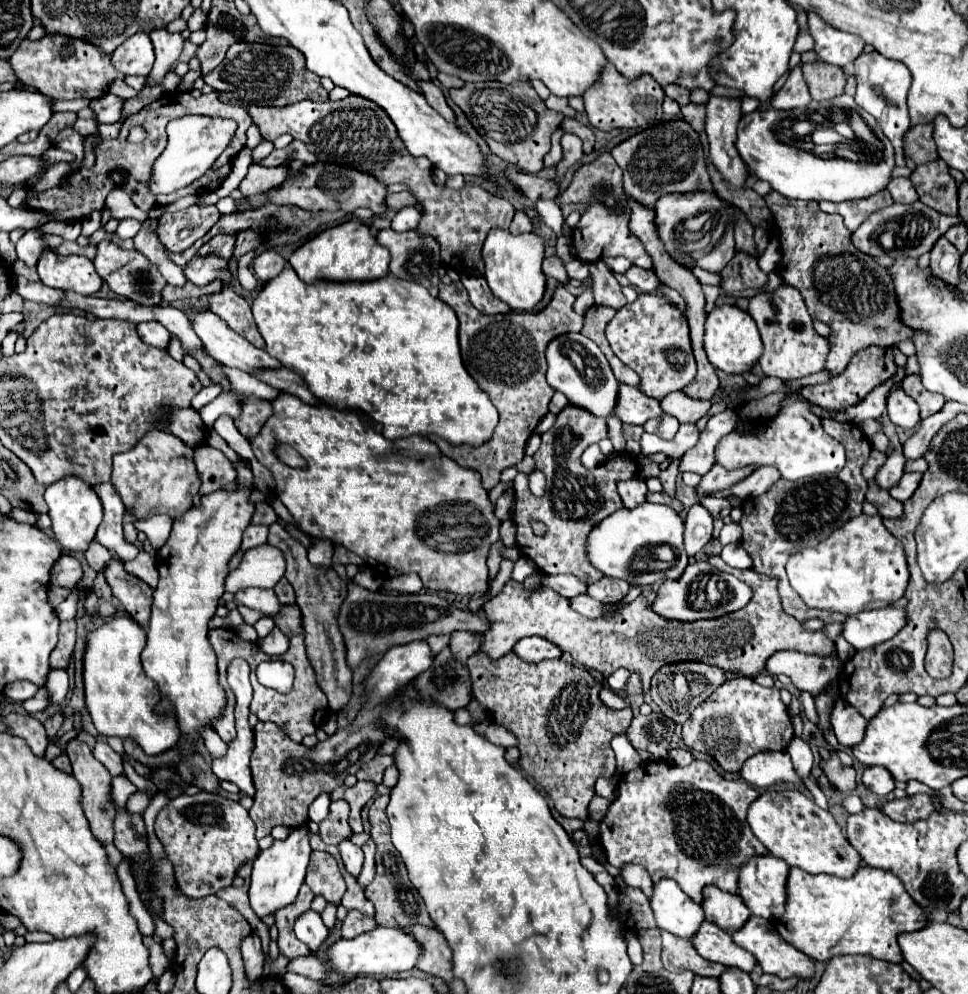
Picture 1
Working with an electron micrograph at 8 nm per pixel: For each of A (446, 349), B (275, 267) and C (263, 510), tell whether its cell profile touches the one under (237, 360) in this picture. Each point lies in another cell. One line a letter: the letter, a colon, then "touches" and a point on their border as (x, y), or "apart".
A: touches (273, 356)
B: apart
C: apart

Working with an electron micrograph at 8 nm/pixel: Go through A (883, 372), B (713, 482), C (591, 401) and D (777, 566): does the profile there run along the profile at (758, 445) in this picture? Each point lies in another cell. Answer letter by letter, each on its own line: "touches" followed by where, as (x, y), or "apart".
A: touches (805, 398)
B: touches (734, 469)
C: apart
D: touches (831, 474)

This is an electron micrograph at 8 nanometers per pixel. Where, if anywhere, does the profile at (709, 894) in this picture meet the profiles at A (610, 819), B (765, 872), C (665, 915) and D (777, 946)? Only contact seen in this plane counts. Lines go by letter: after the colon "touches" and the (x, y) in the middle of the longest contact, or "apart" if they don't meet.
A: touches (717, 887)
B: touches (744, 902)
C: touches (702, 910)
D: touches (742, 925)

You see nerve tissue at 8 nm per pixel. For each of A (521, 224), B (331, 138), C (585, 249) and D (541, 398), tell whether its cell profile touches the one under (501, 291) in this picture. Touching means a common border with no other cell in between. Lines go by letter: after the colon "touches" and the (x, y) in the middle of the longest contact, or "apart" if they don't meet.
A: touches (519, 233)
B: touches (483, 244)
C: apart
D: touches (522, 311)

